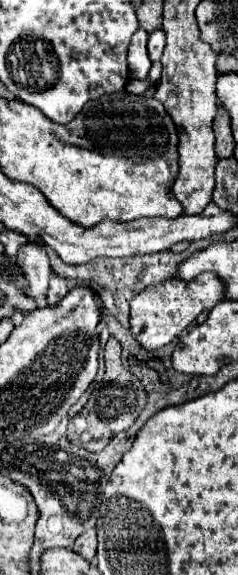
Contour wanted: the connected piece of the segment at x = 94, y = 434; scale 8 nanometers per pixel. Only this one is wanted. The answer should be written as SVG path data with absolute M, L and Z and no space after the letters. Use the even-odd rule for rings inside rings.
M109 338L103 356L105 356L105 376L101 382L101 390L95 390L89 402L79 412L79 416L71 418L69 432L67 432L67 438L71 444L91 450L91 452L103 450L109 444L111 436L127 430L135 422L135 418L139 416L139 412L145 408L145 402L147 402L147 394L141 388L141 384L121 364L121 344L115 338Z

